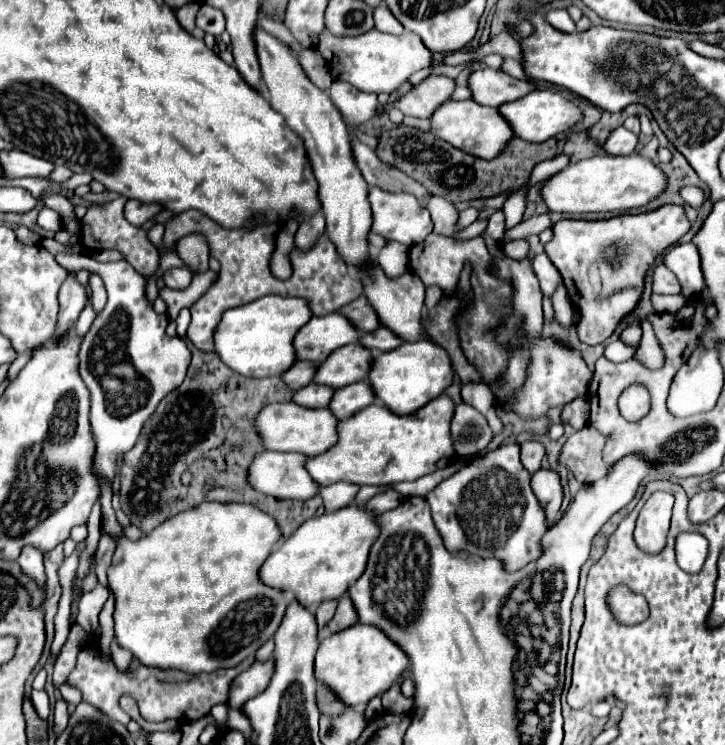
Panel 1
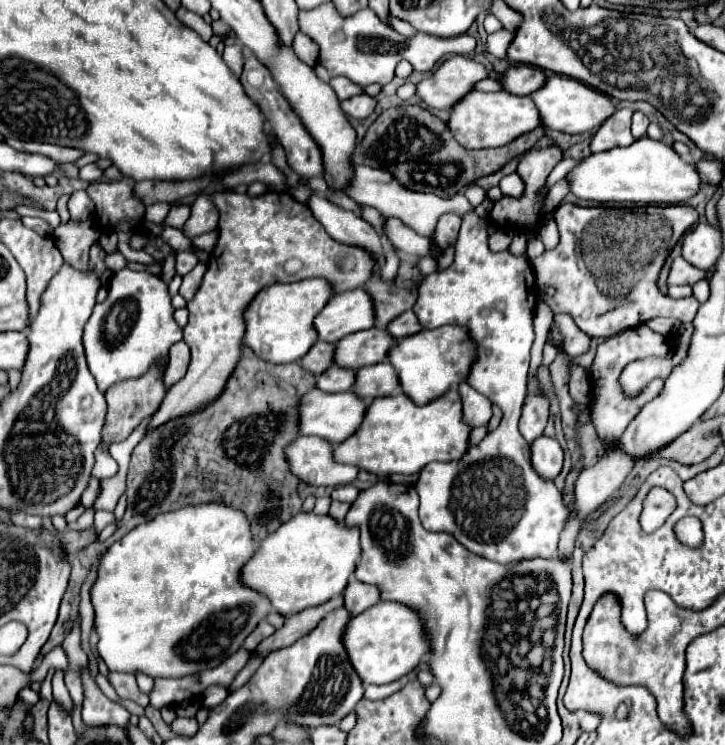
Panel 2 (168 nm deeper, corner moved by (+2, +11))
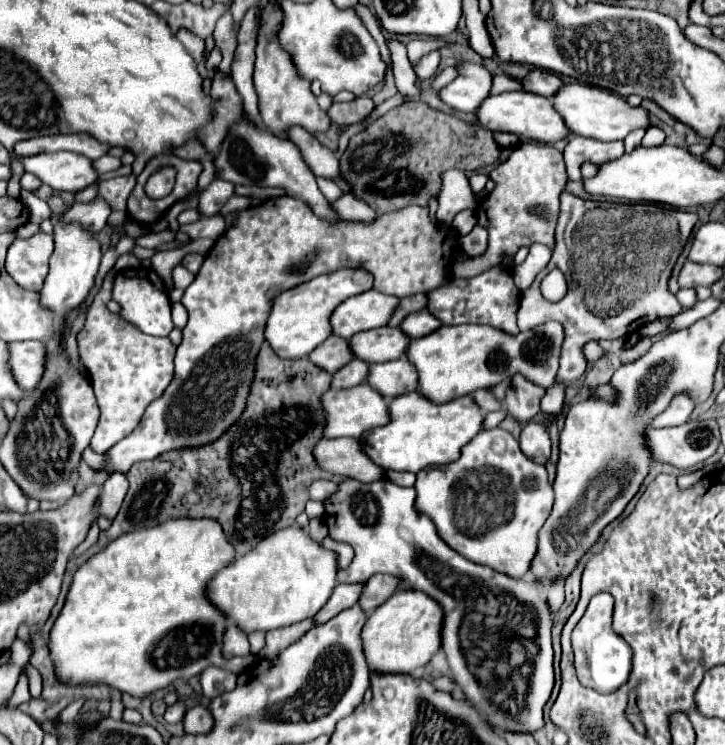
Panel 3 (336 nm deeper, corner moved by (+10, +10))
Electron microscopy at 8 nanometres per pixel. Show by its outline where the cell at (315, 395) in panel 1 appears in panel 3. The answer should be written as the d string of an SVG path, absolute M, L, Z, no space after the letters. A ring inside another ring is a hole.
M353 358L353 362L345 364L341 370L337 370L333 374L333 390L345 390L349 386L357 386L361 382L367 380L367 368L369 364L363 362L363 360L357 360Z

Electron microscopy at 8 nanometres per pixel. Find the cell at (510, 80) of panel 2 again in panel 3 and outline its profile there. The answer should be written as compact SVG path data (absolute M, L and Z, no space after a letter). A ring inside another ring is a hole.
M533 68L525 78L521 78L521 86L525 92L541 94L545 98L551 98L561 84L563 82L557 74L553 74L549 70L541 70L541 68Z

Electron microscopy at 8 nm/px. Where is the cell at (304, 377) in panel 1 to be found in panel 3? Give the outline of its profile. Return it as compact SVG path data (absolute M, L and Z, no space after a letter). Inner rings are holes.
M329 336L321 346L317 346L317 350L309 354L309 360L315 366L321 366L321 370L329 370L329 374L335 374L335 370L345 366L351 358L353 354L347 346L347 340L337 336Z

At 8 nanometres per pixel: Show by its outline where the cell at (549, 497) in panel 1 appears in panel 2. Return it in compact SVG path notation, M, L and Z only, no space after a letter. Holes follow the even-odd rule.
M541 435L531 445L531 461L539 475L545 475L547 479L555 479L563 465L563 449L557 443L557 439Z

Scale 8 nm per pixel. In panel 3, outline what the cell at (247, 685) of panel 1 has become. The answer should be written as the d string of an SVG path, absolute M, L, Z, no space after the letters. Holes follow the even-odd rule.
M337 584L331 598L327 600L327 604L315 614L315 618L313 618L315 626L325 624L333 616L337 616L341 610L351 608L353 604L357 604L361 588L363 588L363 584Z

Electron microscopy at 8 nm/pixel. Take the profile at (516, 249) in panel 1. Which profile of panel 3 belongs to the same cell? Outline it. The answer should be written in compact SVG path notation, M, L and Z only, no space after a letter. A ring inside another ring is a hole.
M475 226L469 234L459 238L459 244L469 256L481 256L487 250L487 230L481 226Z

